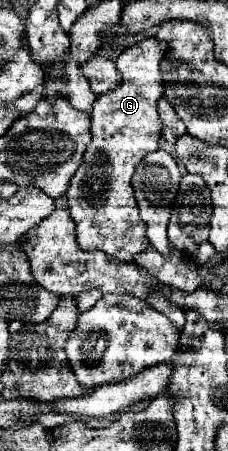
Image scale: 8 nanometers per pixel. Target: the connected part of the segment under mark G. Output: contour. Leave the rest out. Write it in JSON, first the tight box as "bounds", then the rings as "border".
{"bounds":[68,39,166,263],"border":[[[144,39],[134,47],[126,47],[116,67],[122,73],[122,83],[106,95],[100,95],[92,111],[92,141],[86,149],[82,165],[70,181],[68,211],[76,223],[76,243],[82,251],[102,251],[108,257],[130,263],[134,255],[144,251],[150,243],[144,235],[146,225],[138,215],[138,205],[132,193],[132,173],[140,159],[158,149],[162,121],[156,111],[156,101],[162,97],[164,81],[160,61],[166,45],[160,41]]]}

